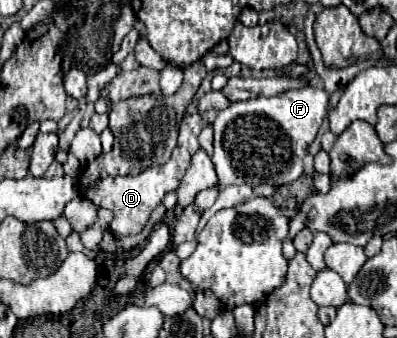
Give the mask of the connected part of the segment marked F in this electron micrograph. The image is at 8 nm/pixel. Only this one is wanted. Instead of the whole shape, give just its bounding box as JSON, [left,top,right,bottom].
[194,87,328,211]

